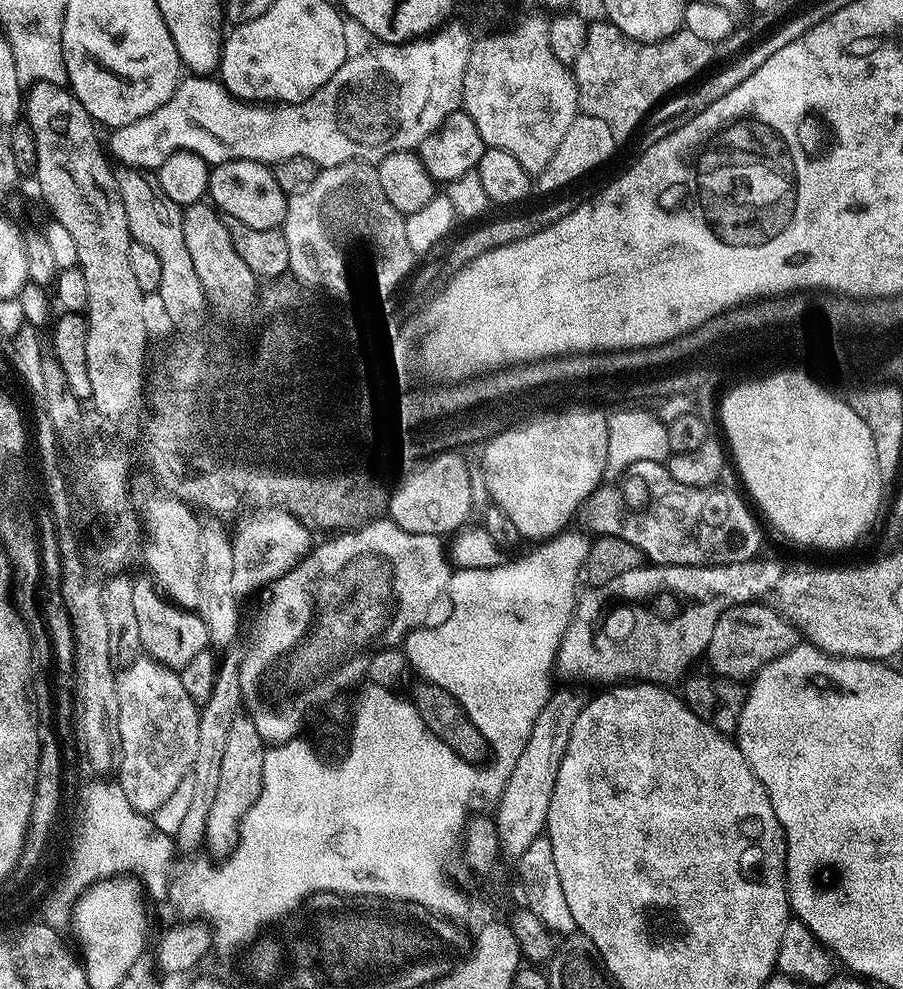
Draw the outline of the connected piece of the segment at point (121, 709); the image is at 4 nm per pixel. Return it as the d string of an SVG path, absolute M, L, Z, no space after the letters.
M137 655L127 671L127 675L116 680L118 694L118 736L121 764L119 780L121 790L119 795L126 798L126 802L136 812L153 814L176 791L180 783L189 779L192 763L198 754L198 718L200 708L192 701L190 694L186 694L182 687L179 671L173 670L159 663L147 655Z

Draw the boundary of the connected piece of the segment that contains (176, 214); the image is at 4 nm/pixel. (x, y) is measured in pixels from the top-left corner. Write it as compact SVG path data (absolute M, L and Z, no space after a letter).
M120 166L115 169L118 194L122 194L122 206L126 206L126 222L133 241L150 246L158 254L161 282L158 299L168 315L169 325L203 325L206 323L204 308L206 297L202 282L194 271L190 250L186 250L186 238L182 234L182 212L175 202L168 200L155 175L145 174L139 168Z

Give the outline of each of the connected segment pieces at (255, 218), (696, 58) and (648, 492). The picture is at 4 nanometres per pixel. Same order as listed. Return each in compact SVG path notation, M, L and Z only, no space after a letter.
M224 160L215 165L208 174L207 195L224 216L238 218L254 230L280 228L288 209L288 196L278 186L272 168L258 160Z
M600 18L597 24L589 23L586 46L582 46L582 54L578 54L574 65L580 112L602 118L602 122L610 126L610 134L614 134L618 142L624 142L663 96L683 84L691 85L701 74L707 73L713 67L716 52L710 42L686 30L647 44L622 34L618 26Z
M643 460L642 462L634 462L634 466L630 466L619 477L620 485L605 483L592 493L591 498L586 505L586 513L588 512L588 520L592 524L596 524L596 532L602 536L617 536L626 542L630 542L634 546L638 546L638 550L644 552L645 557L653 565L676 565L678 567L702 567L704 565L725 565L730 563L746 562L747 560L757 559L760 552L760 524L761 521L752 517L753 509L746 503L745 497L735 492L732 488L720 488L721 486L709 486L707 488L699 488L698 486L686 486L682 482L678 482L678 478L674 478L668 473L667 467L658 460Z

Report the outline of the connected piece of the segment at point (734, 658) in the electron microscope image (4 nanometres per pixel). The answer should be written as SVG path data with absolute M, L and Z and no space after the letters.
M766 604L734 605L718 618L706 653L706 661L712 667L709 669L715 675L723 676L725 680L747 681L801 643L802 637L793 624L788 623L775 607L767 608Z

